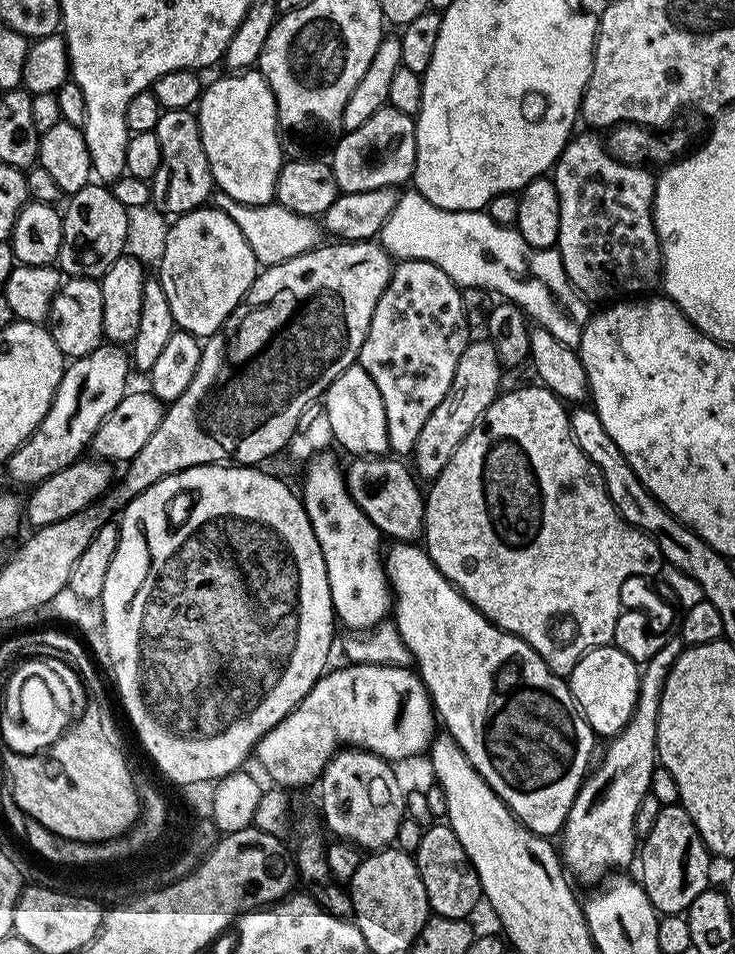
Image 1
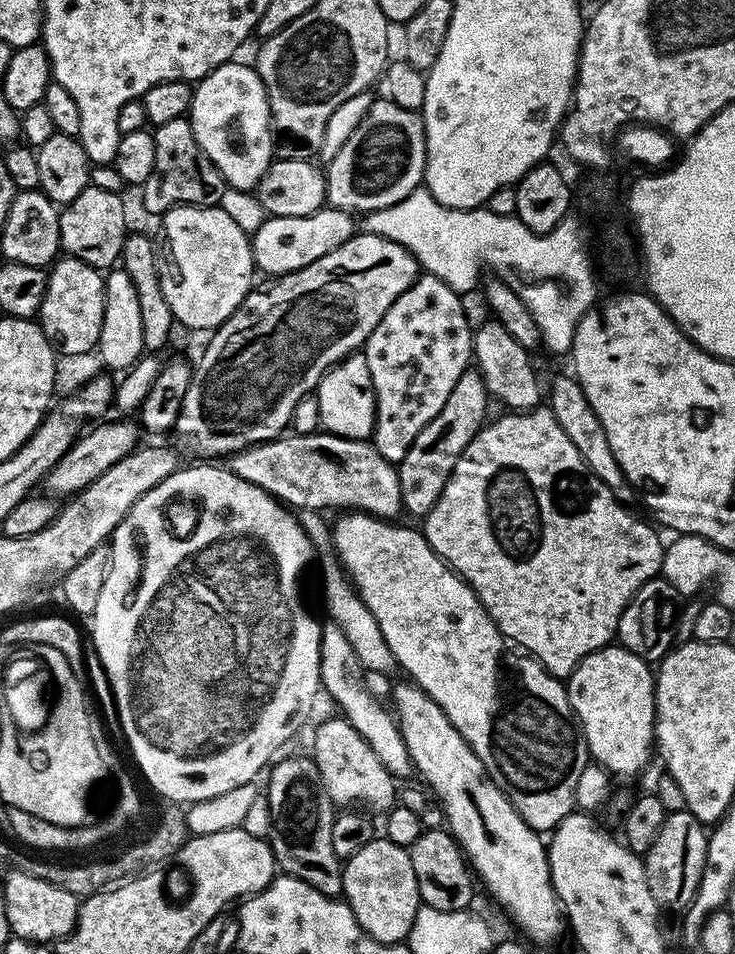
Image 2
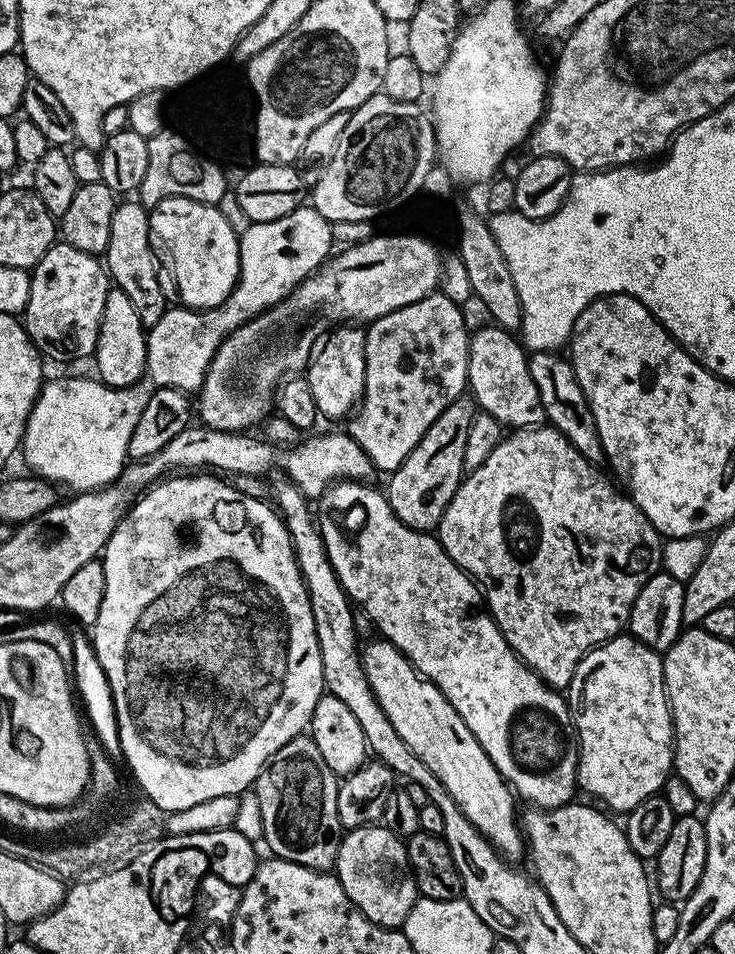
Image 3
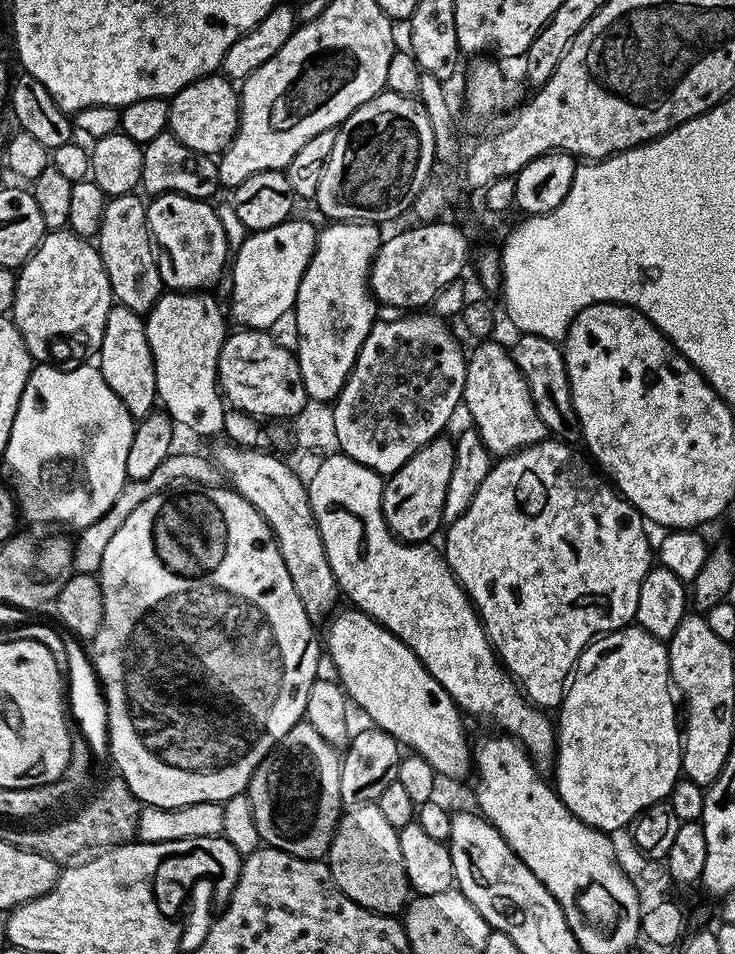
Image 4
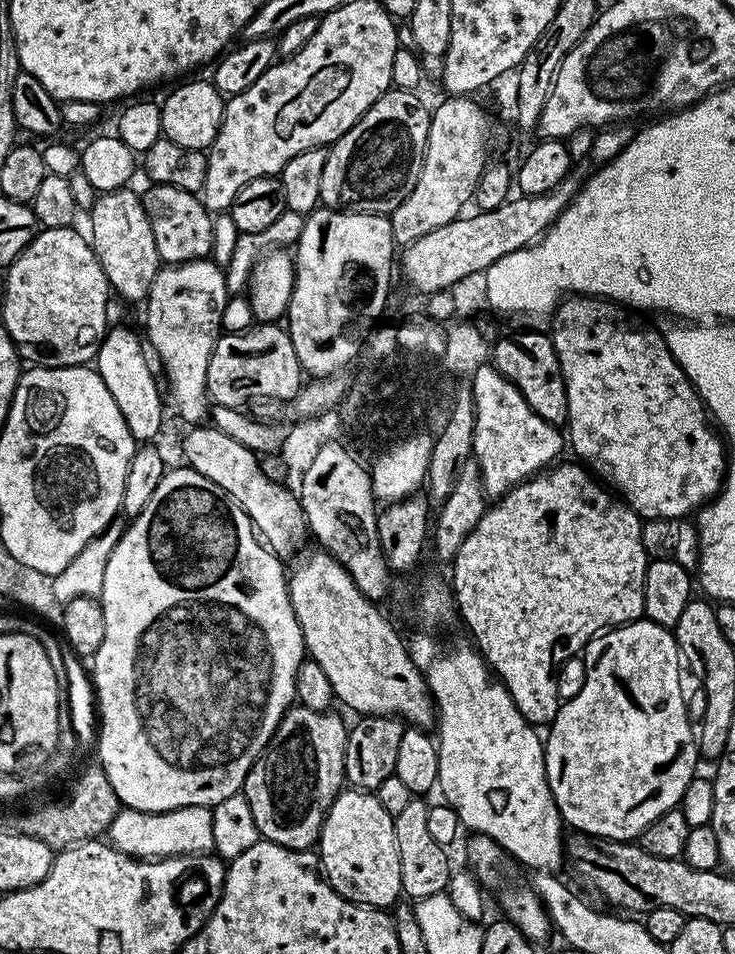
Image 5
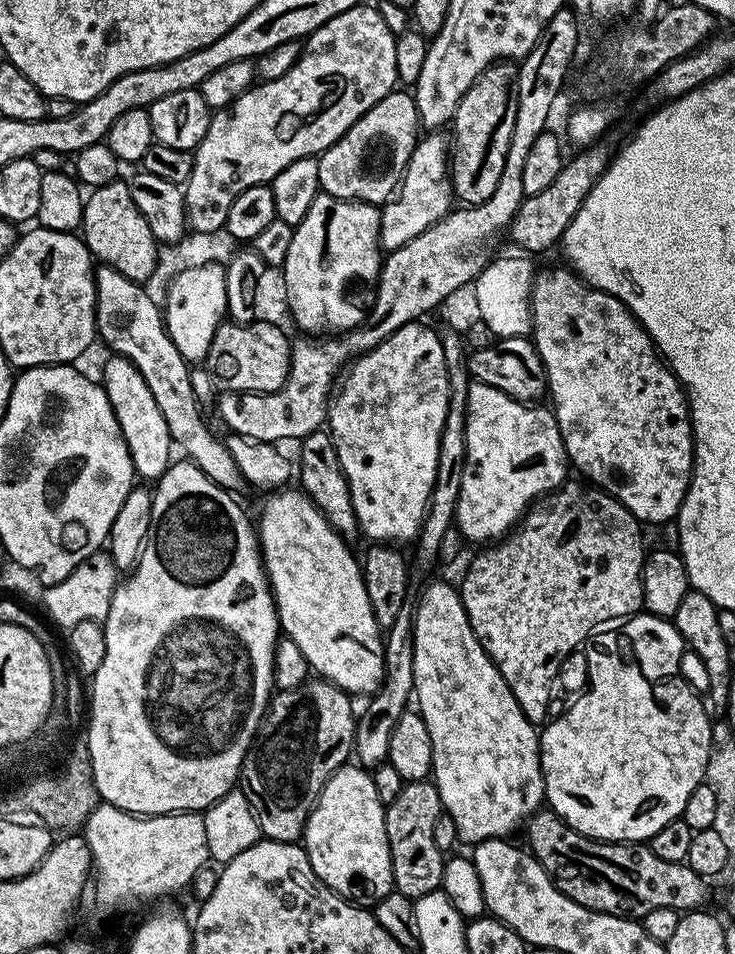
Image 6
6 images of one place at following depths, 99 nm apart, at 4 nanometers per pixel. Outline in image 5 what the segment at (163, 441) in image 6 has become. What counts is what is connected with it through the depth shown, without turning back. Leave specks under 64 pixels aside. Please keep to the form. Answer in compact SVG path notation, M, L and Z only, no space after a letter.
M109 327L104 334L104 341L96 351L94 367L102 382L106 382L106 390L110 390L114 402L118 402L118 410L122 410L123 427L132 435L133 440L152 442L164 424L164 400L160 397L156 376L148 365L149 353L145 341L141 340L128 328Z

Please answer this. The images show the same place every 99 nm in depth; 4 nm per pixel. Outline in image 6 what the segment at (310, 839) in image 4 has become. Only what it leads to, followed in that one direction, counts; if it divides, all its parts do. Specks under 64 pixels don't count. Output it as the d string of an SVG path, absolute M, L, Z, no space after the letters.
M309 678L305 680L299 688L280 690L271 697L268 711L262 721L263 727L266 731L255 741L255 743L253 743L252 747L249 748L246 758L240 767L240 779L238 781L238 788L242 794L245 795L246 802L249 803L250 810L253 812L253 816L260 827L261 837L269 840L286 840L289 842L299 841L301 837L303 837L304 827L308 821L308 816L312 812L312 808L316 804L316 800L320 797L320 791L324 789L328 779L333 776L339 768L344 767L346 761L353 755L353 732L356 730L357 717L352 715L351 700L352 696L349 695L349 693L343 692L339 686L331 684L328 680L323 678Z

